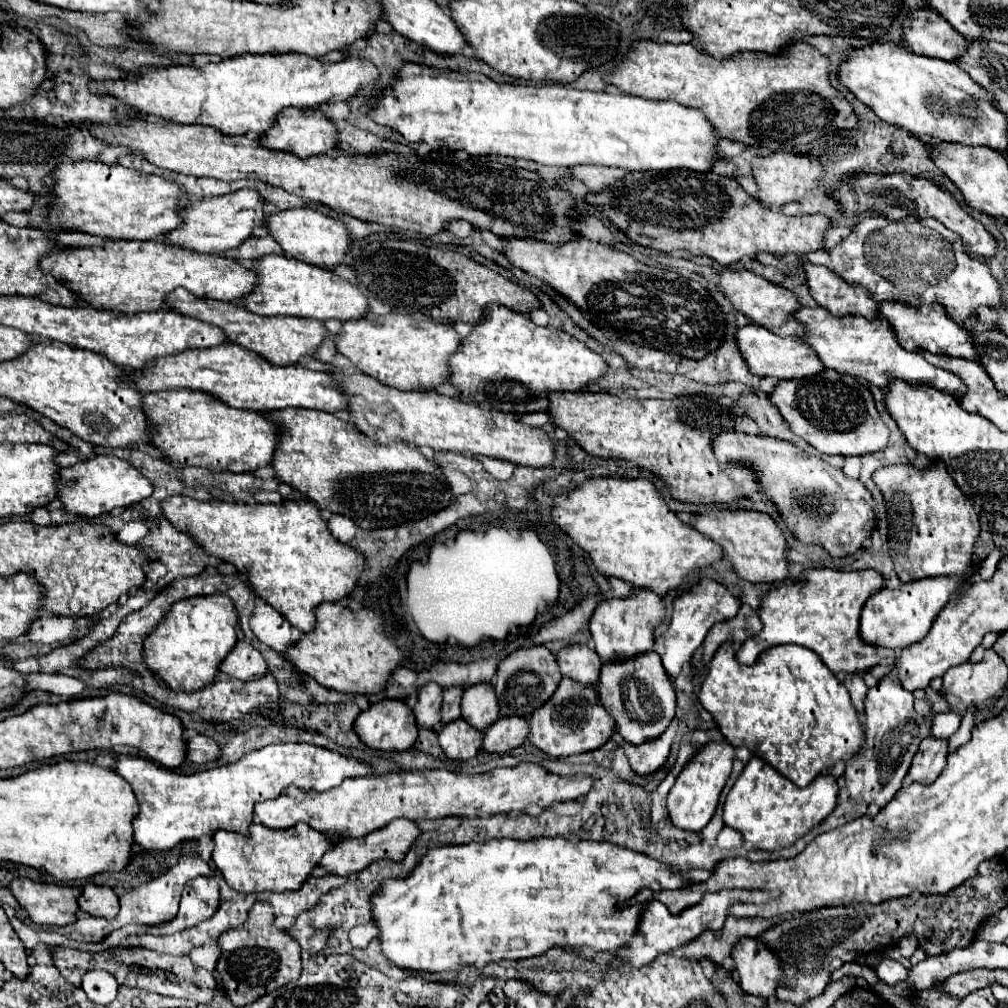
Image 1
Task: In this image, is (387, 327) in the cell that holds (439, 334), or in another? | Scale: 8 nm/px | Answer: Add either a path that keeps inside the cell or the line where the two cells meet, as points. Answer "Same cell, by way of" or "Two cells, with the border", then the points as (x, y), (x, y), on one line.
Same cell, by way of (437, 347), (387, 328)

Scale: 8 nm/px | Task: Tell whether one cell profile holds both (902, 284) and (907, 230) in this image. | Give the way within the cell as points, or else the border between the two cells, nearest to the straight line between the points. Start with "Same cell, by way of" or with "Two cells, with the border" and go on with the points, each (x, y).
Same cell, by way of (906, 257)

